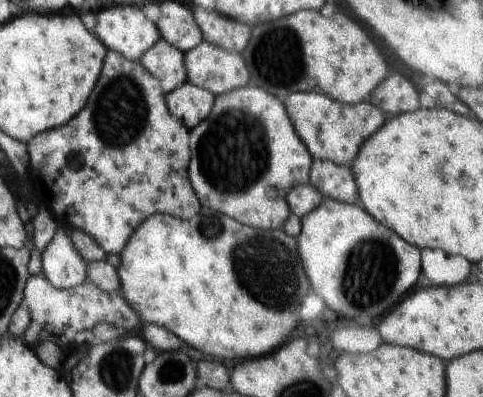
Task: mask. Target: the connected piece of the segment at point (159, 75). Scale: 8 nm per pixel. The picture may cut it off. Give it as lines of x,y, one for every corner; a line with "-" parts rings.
160,37
151,48
143,54
139,61
154,78
157,78
160,81
160,86
166,94
187,82
186,69
184,66
184,53
175,46
168,44
162,37

